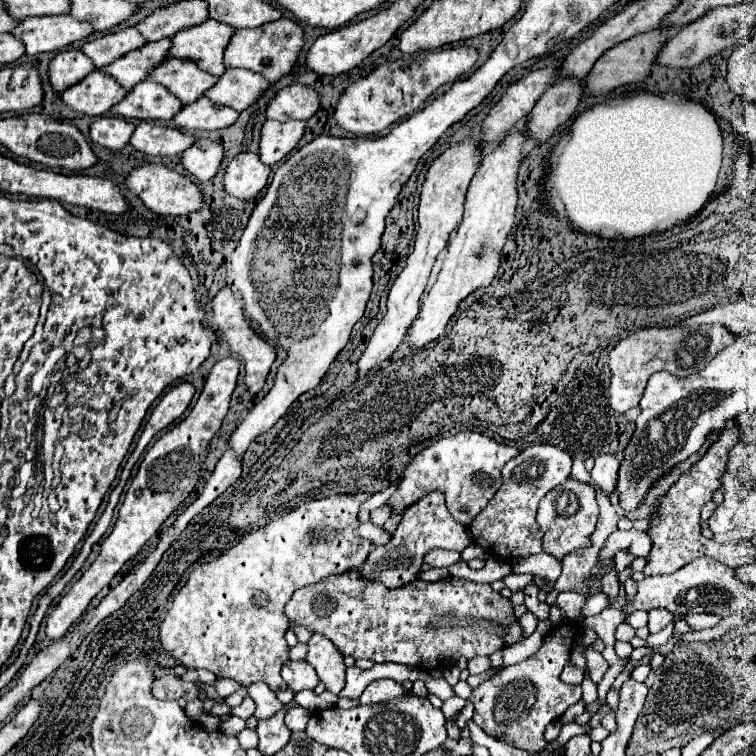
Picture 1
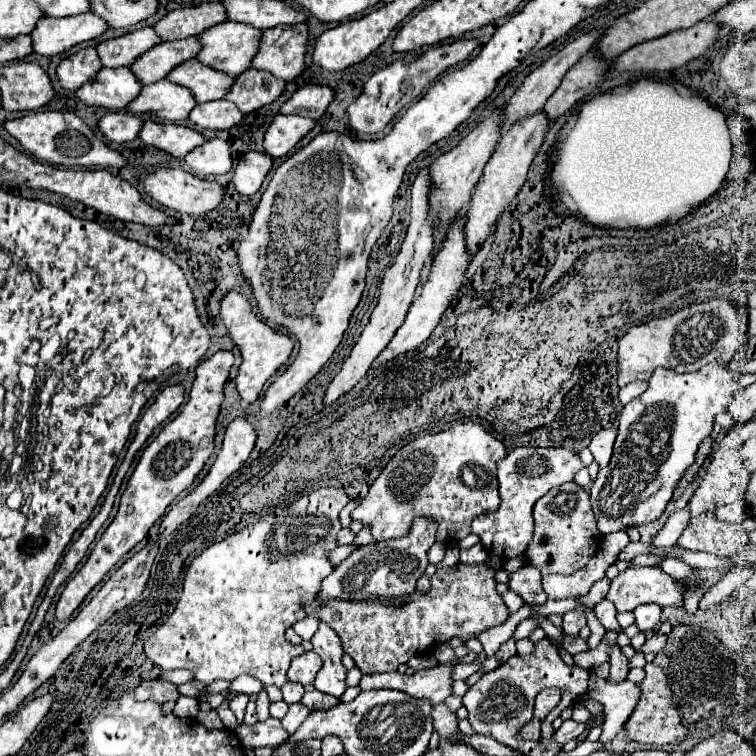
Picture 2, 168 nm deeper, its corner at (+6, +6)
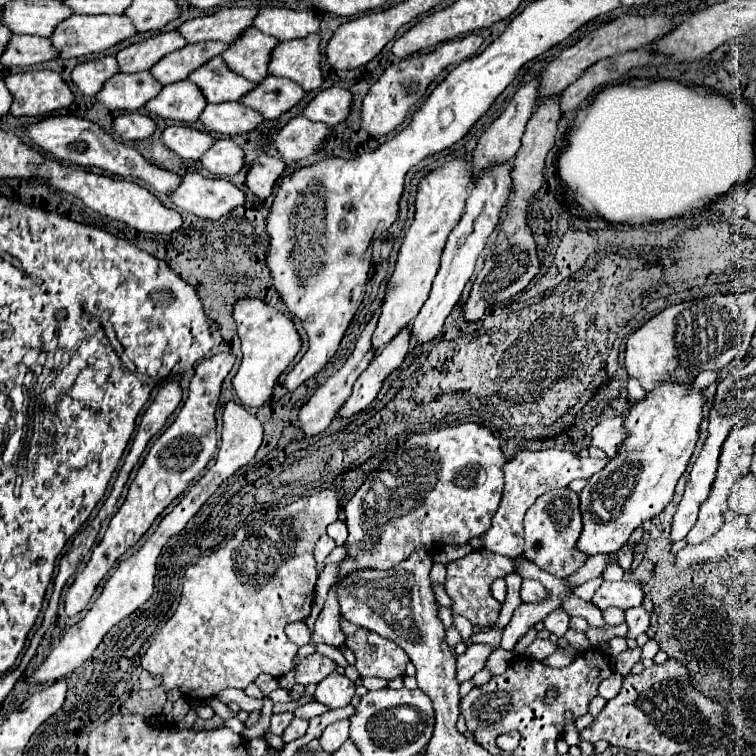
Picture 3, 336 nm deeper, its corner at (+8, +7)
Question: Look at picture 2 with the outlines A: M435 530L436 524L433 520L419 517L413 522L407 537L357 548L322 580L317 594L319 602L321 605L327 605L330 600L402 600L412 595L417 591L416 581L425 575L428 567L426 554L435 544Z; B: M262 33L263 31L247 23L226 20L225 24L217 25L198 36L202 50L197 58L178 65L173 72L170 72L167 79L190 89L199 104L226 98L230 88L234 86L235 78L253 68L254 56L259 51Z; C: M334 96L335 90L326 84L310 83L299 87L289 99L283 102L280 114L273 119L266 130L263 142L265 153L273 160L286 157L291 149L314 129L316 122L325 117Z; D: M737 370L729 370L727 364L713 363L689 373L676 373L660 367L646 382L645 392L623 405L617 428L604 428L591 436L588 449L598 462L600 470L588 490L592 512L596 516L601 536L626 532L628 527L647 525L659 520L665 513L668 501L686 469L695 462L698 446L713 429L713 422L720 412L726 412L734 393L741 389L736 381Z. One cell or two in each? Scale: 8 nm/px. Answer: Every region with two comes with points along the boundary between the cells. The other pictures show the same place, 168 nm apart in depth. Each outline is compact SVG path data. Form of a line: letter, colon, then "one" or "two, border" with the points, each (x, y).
A: one
B: two, border (196, 59), (226, 72), (234, 78)
C: two, border (280, 114), (308, 116), (316, 121)
D: two, border (617, 428), (610, 458), (607, 464), (600, 468)

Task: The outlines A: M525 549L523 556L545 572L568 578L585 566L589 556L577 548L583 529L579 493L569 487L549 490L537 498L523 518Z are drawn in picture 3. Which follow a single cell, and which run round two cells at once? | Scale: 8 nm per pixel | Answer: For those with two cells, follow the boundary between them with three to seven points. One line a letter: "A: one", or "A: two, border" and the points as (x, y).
A: one

